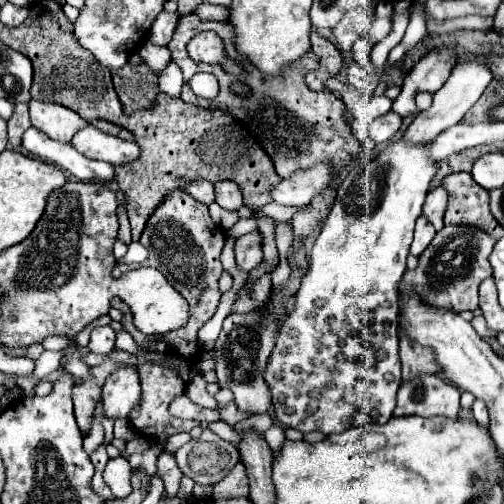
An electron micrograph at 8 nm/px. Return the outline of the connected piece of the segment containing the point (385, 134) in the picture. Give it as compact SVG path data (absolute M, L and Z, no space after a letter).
M388 112L384 116L380 116L374 126L372 126L372 132L370 132L370 138L376 142L376 144L386 144L388 140L392 140L398 130L402 126L402 118L396 114L396 112Z

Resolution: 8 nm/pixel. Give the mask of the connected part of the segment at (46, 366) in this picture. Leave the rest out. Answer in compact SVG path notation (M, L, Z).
M42 352L42 356L36 360L34 378L42 380L42 378L50 376L52 372L60 370L60 360L62 360L62 352Z

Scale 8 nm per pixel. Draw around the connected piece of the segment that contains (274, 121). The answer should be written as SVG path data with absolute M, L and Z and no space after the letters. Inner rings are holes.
M194 14L184 16L182 20L178 20L178 26L174 30L174 36L172 36L168 48L172 52L172 60L182 68L182 74L184 74L184 86L182 86L180 98L184 102L196 104L200 108L226 110L236 120L240 120L244 126L248 126L252 130L252 134L256 136L256 140L270 154L270 158L272 158L272 162L274 162L274 166L276 166L276 170L278 170L278 174L282 178L292 176L292 174L296 174L300 170L312 168L318 162L330 160L330 164L334 168L332 182L318 196L314 196L314 200L304 210L298 210L294 214L294 218L292 218L294 240L292 240L292 246L288 250L290 258L292 258L296 254L296 250L304 244L304 240L314 230L318 230L320 224L326 220L326 216L328 216L328 212L330 212L330 208L334 204L334 198L336 198L336 188L340 184L340 172L344 172L348 168L348 164L362 152L362 146L360 146L358 138L352 134L350 126L344 122L344 102L340 98L336 98L334 94L330 94L330 92L312 92L312 90L308 90L308 86L304 82L304 74L310 72L310 70L314 70L314 66L316 66L314 52L308 52L308 56L300 58L298 64L294 62L280 76L268 76L268 74L262 74L260 70L256 70L246 60L242 62L242 56L238 56L238 52L234 52L232 40L234 40L234 28L232 28L230 22L202 22ZM202 30L214 30L214 32L218 32L218 36L224 42L226 56L232 58L232 60L236 60L236 62L240 62L244 66L244 72L240 76L228 74L220 64L200 64L200 62L194 62L188 56L186 44L196 34L200 34ZM196 72L210 72L210 74L214 74L218 78L218 82L220 82L220 94L214 100L200 98L200 96L196 96L190 90L188 80ZM236 80L246 82L252 88L252 96L234 96L230 92L230 84L236 82Z

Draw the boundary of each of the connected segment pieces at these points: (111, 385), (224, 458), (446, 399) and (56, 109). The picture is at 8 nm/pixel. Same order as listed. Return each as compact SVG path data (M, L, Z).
M122 366L108 376L102 386L102 404L104 412L110 418L128 418L128 412L138 404L140 398L140 380L138 372L130 366Z
M204 428L200 438L190 440L176 452L178 468L196 484L220 482L238 460L240 454L234 444L222 440L210 428Z
M420 376L408 384L402 384L402 388L398 390L394 416L406 414L418 414L424 418L458 418L460 392L456 386L446 384L440 376Z
M32 98L28 100L28 108L30 108L32 126L60 142L70 142L74 132L88 124L84 118L80 118L72 110L66 110L62 104L40 102Z

